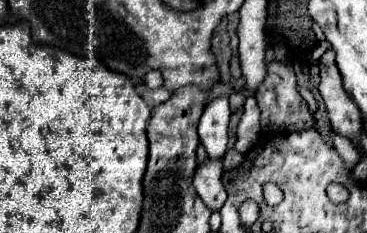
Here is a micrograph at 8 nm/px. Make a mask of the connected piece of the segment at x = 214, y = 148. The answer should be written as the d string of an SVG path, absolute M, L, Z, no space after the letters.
M218 97L206 105L204 117L198 125L198 139L204 145L208 157L222 159L228 145L228 121L230 105L228 97Z

